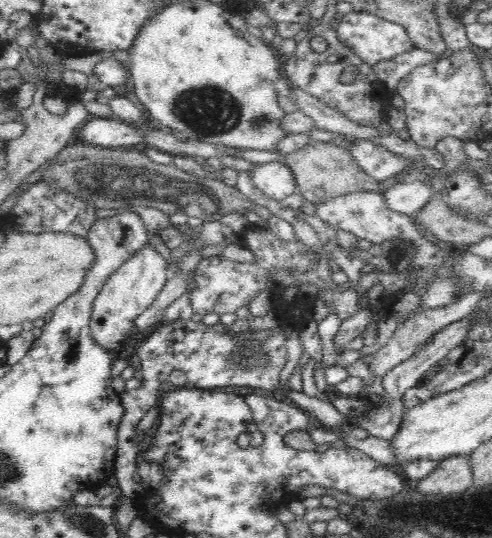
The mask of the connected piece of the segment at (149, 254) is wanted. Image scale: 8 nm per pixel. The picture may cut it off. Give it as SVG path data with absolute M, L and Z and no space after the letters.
M146 244L134 256L128 258L115 270L101 286L92 306L90 335L96 344L109 352L114 352L126 334L133 332L134 321L151 306L158 293L164 288L170 273L166 260L152 244Z

